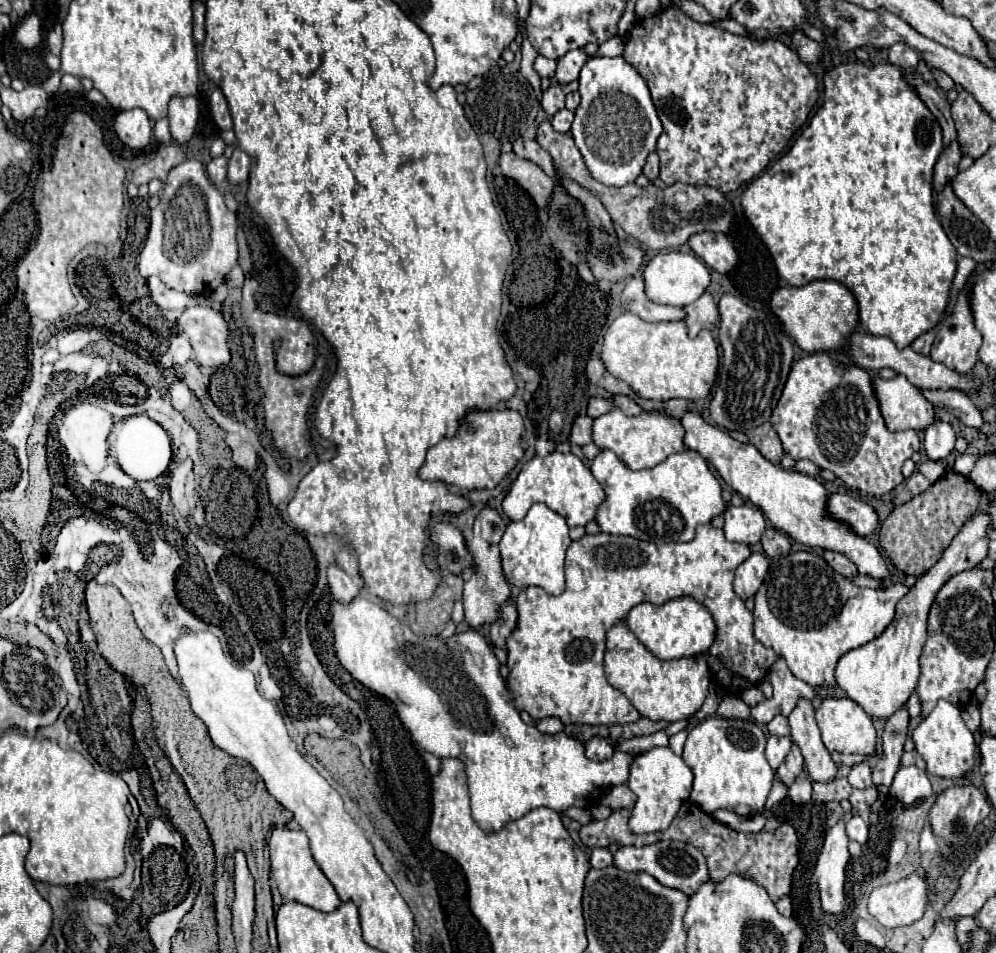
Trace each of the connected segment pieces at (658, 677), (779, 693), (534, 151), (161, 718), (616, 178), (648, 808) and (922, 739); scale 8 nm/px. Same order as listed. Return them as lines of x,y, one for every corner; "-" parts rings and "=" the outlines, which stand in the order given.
624,621
616,623
606,633
604,671
608,683
620,689
632,701
632,705
638,709
642,717
648,717
652,721
672,723
690,717
700,709
700,705
708,695
710,669
700,655
662,661
636,639
636,635
630,631
630,627
=
778,659
770,667
770,671
768,671
766,677
770,679
770,683
774,687
774,695
770,699
764,699
762,703
758,703
758,705
754,705
750,709
752,719
758,721
758,723
768,723
778,713
780,715
788,715
794,709
794,705
796,705
796,701
800,697
806,697
806,699
822,697
822,699
826,699
826,697
840,697
842,695
840,687
822,689
820,693
816,693
810,685
806,685
804,681
796,679
790,673
790,669
788,669
788,665
786,665
784,659
=
518,137
518,139
514,141
514,153
516,153
518,157
522,157
522,159
530,159
530,161
534,161
538,167
544,169
546,175
550,175
550,177
556,179
552,157
550,157
550,155
548,155
548,153
534,141
534,139
532,139
532,141
526,141
526,139
=
88,581
86,585
86,605
88,605
88,615
90,615
90,627
96,635
98,641
98,651
102,653
102,657
108,661
108,665
112,665
112,669
116,669
118,673
126,675
128,679
132,679
136,685
142,685
146,689
146,697
152,705
152,718
154,725
153,731
156,735
159,747
164,751
164,754
170,763
174,765
174,769
180,773
180,777
186,783
186,789
196,805
196,809
200,811
204,823
206,823
206,831
210,833
210,841
212,841
212,849
214,849
216,864
215,877
219,878
224,873
224,859
226,855
234,853
236,849
242,849
246,853
247,864
250,872
255,880
255,918
258,917
256,913
256,879
258,876
262,881
269,884
270,861
266,858
268,853
264,851
266,848
267,839
271,829
275,826
286,825
293,817
292,813
282,807
271,795
266,791
264,781
260,775
254,770
250,763
246,763
244,759
232,757
226,751
218,749
210,735
206,725
194,717
190,703
186,701
186,693
180,687
180,683
168,673
166,665
164,665
164,657
160,653
160,649
156,645
150,645
150,641
146,641
142,637
142,631
138,629
130,605
128,601
122,597
122,593
114,587
114,585
98,585
96,581
=
592,57
580,73
582,103
576,109
572,137
592,177
604,185
622,187
640,173
662,133
646,81
622,57
=
654,747
650,751
636,755
630,767
630,777
628,777
628,787
638,797
628,821
630,831
636,835
666,831
672,819
678,815
682,803
690,797
692,781
694,781
694,775
690,767
682,761
682,757
674,755
668,747
=
942,699
936,703
936,707
912,731
912,741
916,745
916,751
926,761
926,771
932,775
956,779
974,767
974,755
976,755
974,735
964,725
964,721
960,717
960,709
956,705
952,705
950,701

